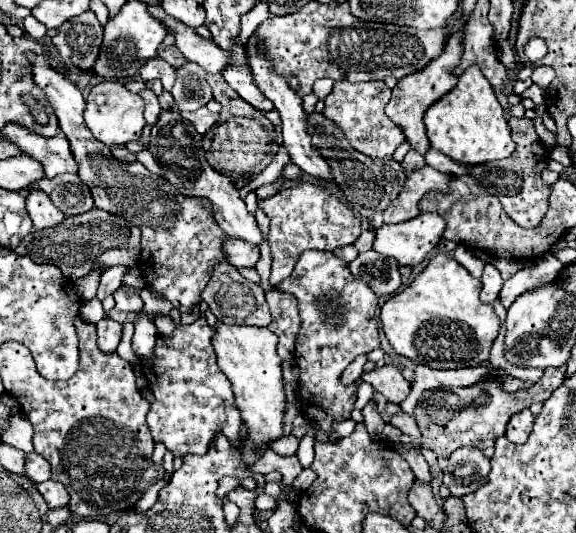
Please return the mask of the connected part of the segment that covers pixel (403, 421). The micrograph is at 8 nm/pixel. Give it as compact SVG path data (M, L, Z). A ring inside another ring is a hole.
M399 414L399 416L391 416L391 420L389 420L393 426L397 426L399 430L403 430L403 434L409 434L409 436L413 436L413 444L419 444L419 440L421 440L421 432L419 432L419 428L417 428L417 424L415 424L415 420L409 416L409 414Z

